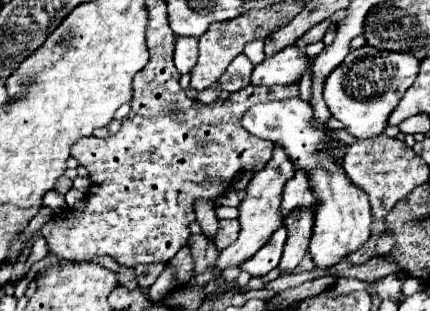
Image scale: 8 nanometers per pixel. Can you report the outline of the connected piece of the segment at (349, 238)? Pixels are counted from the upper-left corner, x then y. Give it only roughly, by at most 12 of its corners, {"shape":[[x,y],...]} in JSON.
{"shape":[[301,97],[253,105],[241,125],[307,171],[309,255],[329,269],[367,243],[367,195],[329,151]]}

